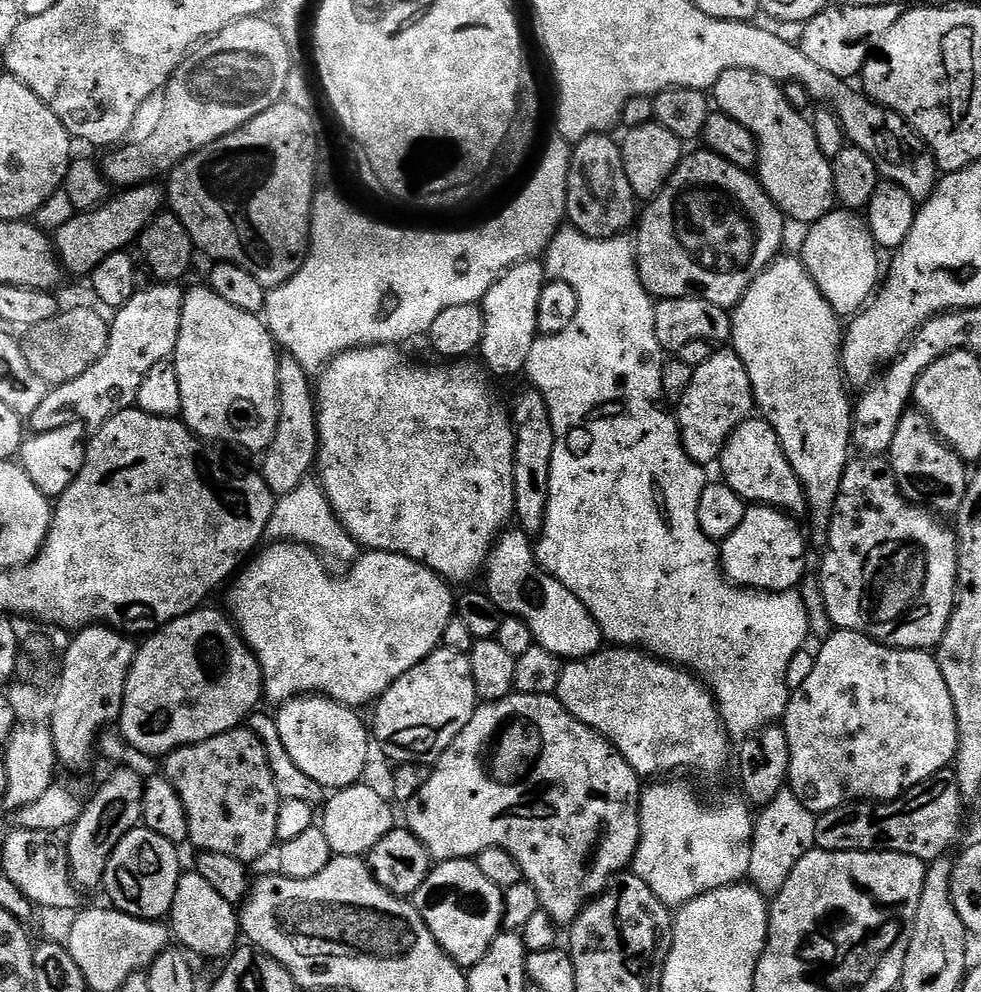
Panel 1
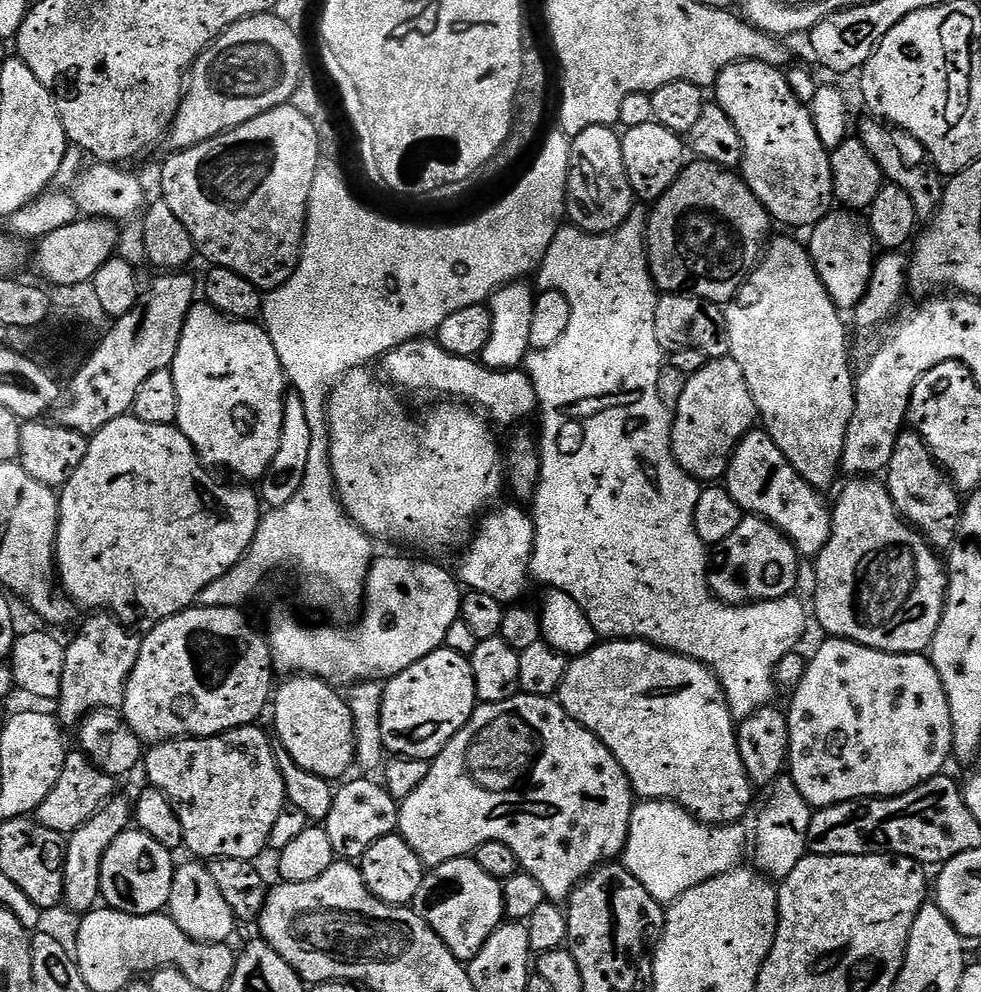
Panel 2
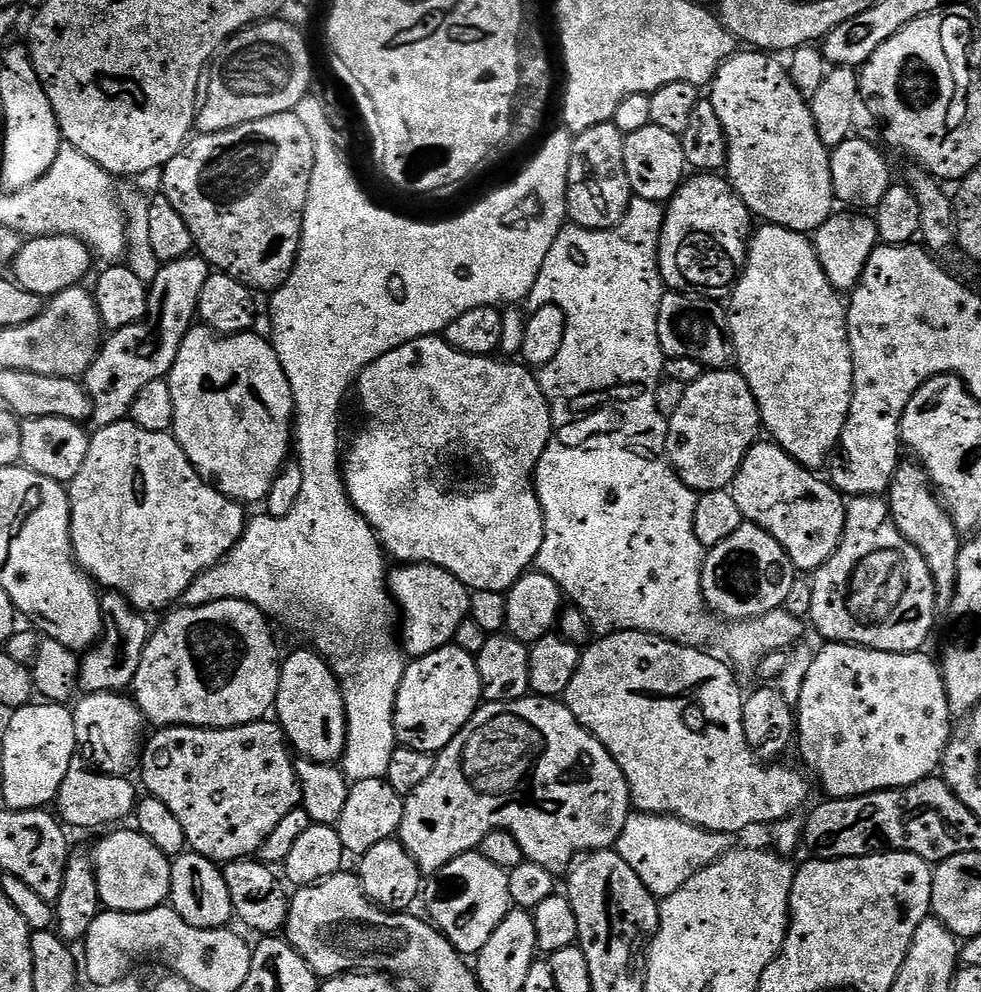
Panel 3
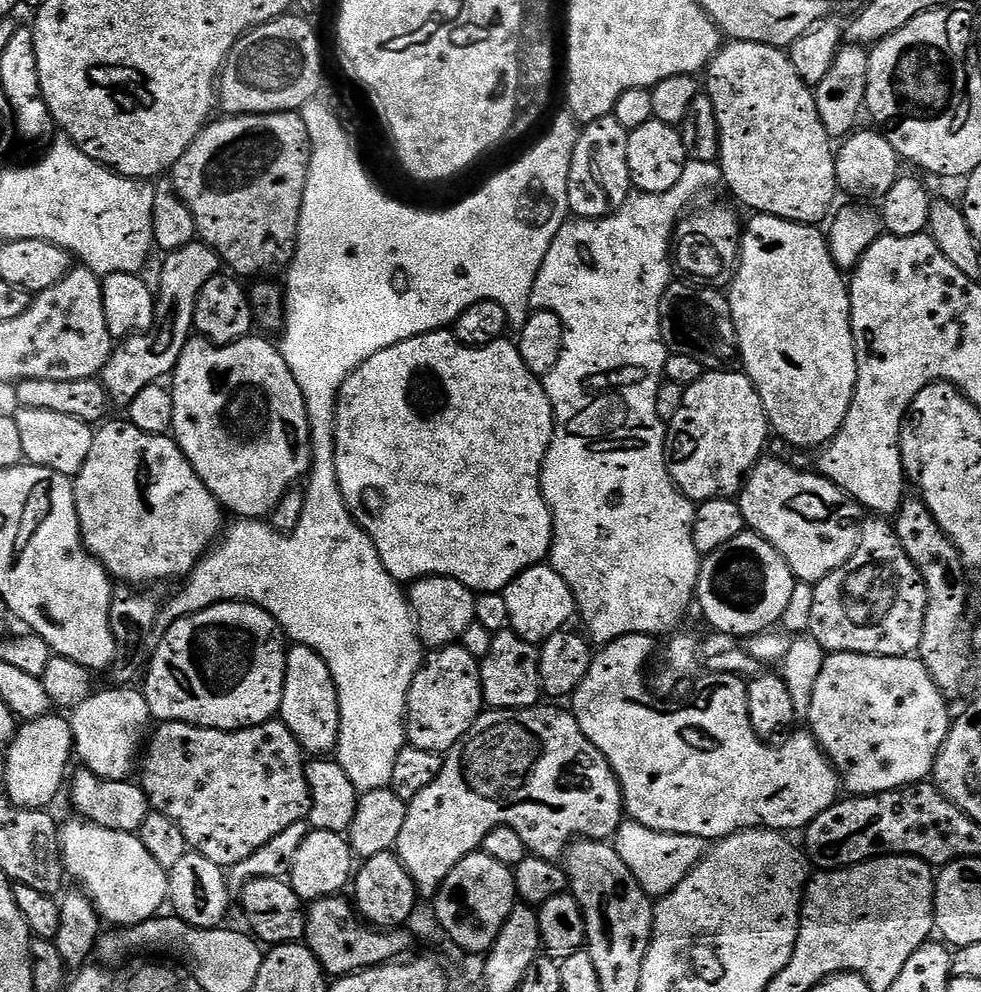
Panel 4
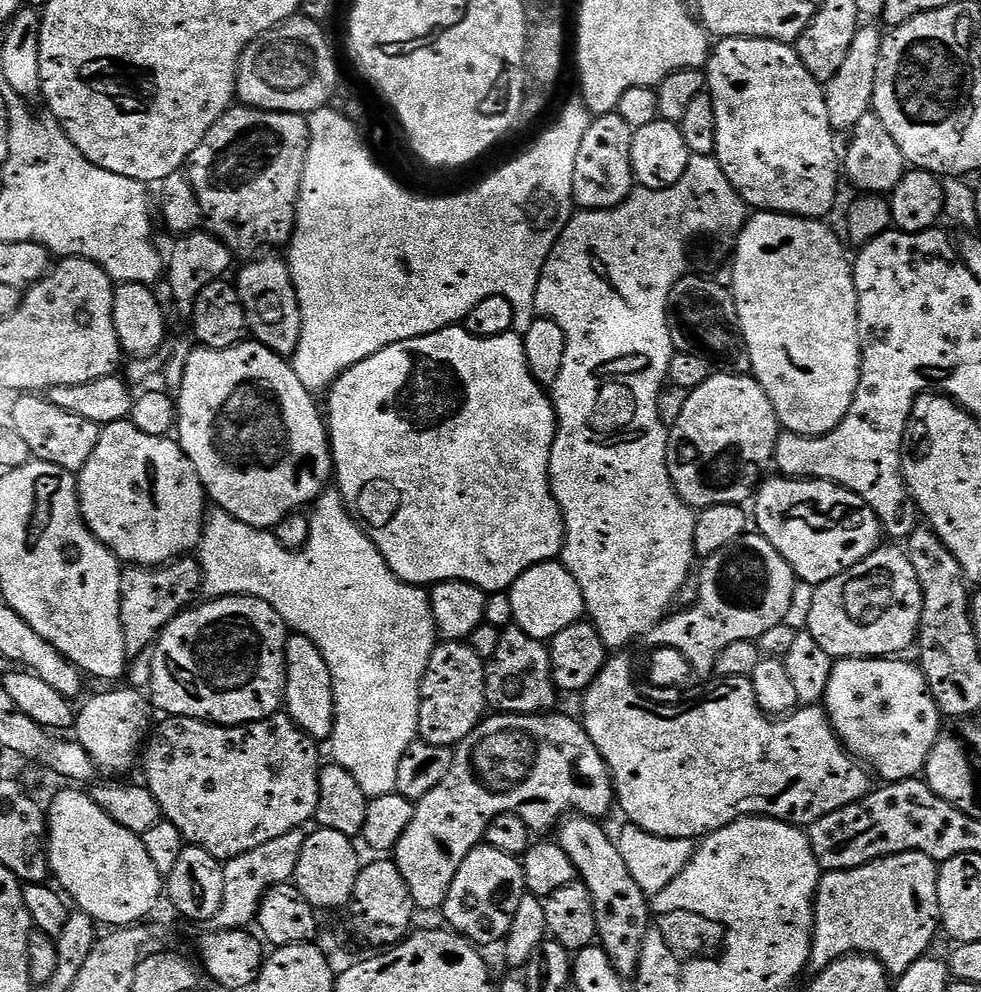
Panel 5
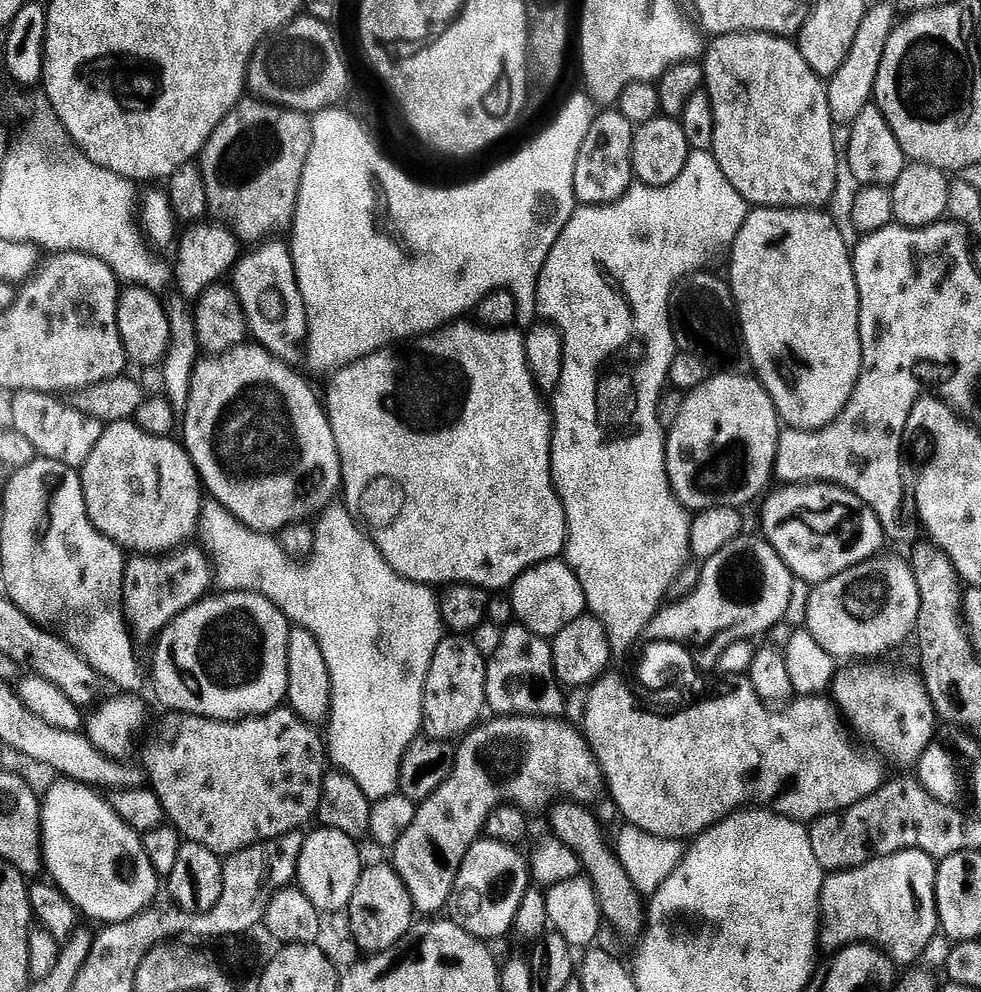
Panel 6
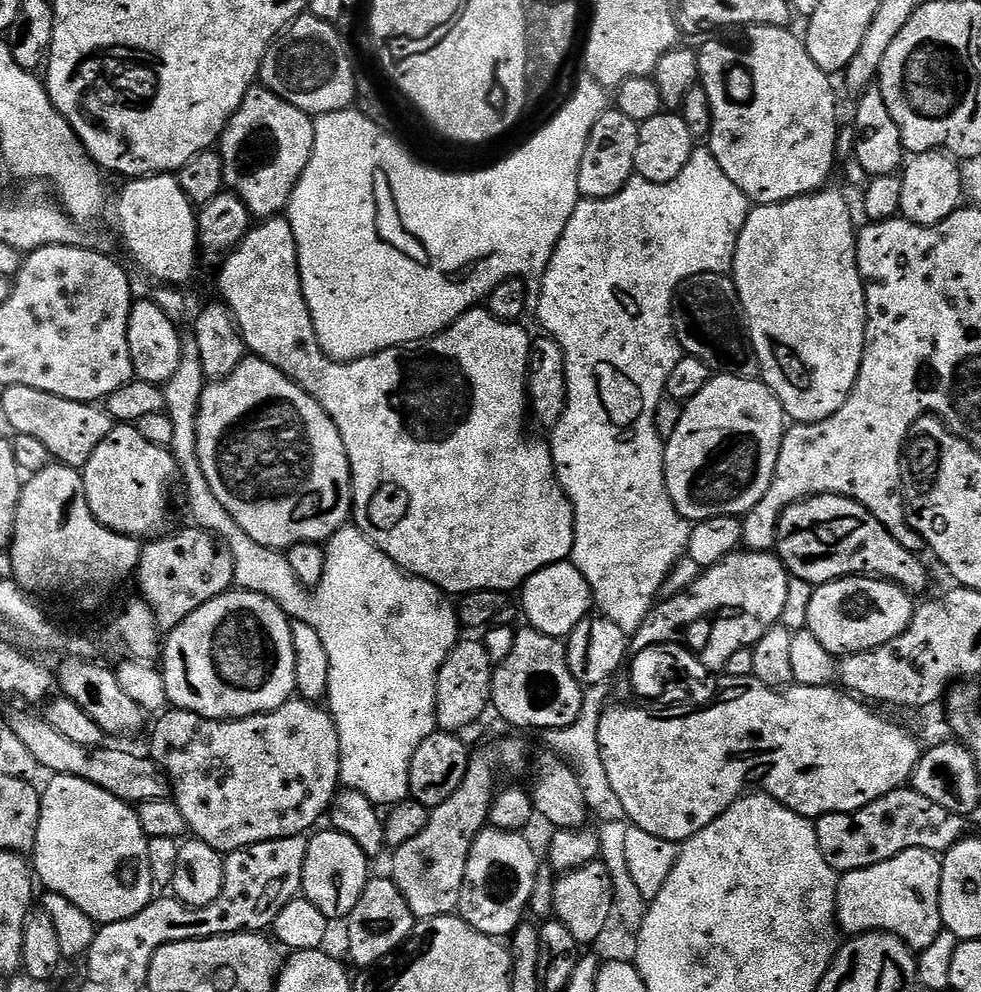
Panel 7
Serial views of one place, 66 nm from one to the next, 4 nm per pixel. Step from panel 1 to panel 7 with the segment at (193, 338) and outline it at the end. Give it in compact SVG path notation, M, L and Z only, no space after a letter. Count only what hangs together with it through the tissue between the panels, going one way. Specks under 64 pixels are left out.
M245 358L222 380L205 383L198 410L198 462L210 490L254 542L287 550L296 544L323 545L349 523L352 467L338 426L319 402L286 374L259 358Z

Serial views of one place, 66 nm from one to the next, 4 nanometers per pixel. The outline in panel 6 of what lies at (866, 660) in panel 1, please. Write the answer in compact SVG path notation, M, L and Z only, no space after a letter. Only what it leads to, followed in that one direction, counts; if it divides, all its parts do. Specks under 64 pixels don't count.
M853 668L856 668L853 672L837 671L830 687L830 696L837 709L857 733L860 731L866 739L877 744L894 759L919 761L921 754L938 736L938 717L928 689L917 677L916 680L912 676L896 678L874 668Z

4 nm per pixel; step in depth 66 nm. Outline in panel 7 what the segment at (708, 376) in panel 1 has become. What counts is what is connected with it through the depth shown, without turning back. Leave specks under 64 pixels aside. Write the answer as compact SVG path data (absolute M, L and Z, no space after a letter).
M716 374L706 386L702 386L702 390L698 390L698 394L694 394L692 400L683 405L683 409L674 434L666 438L664 446L666 486L674 506L689 522L719 516L743 517L751 508L758 506L766 490L770 490L786 431L784 407L767 384L759 379Z

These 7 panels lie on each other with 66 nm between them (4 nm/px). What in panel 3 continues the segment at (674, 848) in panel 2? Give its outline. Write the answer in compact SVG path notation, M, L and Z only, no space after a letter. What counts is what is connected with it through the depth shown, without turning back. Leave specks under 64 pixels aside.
M636 812L629 815L615 851L620 853L626 866L638 874L642 886L646 886L652 896L663 898L682 890L690 878L732 851L732 840L729 833L708 832L705 828L696 828L685 820L679 820L677 816L654 816L651 812Z

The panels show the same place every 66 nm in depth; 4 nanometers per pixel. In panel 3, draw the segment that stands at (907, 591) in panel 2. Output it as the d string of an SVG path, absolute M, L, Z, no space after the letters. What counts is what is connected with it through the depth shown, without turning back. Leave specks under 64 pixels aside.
M854 496L847 501L848 517L846 518L846 526L844 527L844 536L840 540L839 547L836 548L834 555L830 557L826 563L816 569L812 580L812 605L809 606L808 612L812 615L812 624L825 637L828 642L837 644L859 644L861 648L873 648L879 652L918 652L925 646L928 635L932 632L932 627L936 624L936 604L938 605L938 597L936 594L936 586L934 578L930 574L930 566L926 566L926 558L922 558L919 550L911 544L893 522L890 515L890 509L883 499L879 496Z

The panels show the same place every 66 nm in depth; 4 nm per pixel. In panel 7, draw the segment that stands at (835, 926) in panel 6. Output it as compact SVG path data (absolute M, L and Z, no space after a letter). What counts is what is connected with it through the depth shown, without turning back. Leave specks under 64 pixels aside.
M911 848L886 862L845 872L836 891L836 922L849 937L866 932L888 932L907 944L913 953L924 952L944 928L940 913L941 857Z

